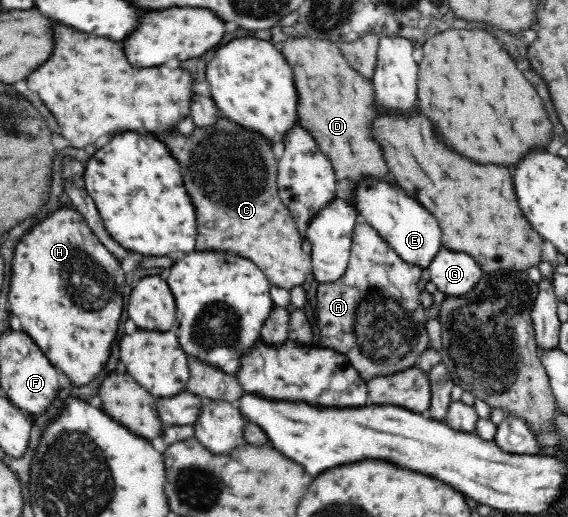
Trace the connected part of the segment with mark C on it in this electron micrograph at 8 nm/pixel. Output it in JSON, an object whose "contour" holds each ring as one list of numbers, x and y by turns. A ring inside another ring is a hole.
{"contour":[[226,117,217,118,209,128,196,128,191,138,181,138,173,134,165,138,165,145,175,154,177,162,183,168,185,186,193,196,197,206,197,250,199,252,229,252,235,256,251,259,265,274,271,287,284,288,291,292,293,288,303,287,307,275,312,273,310,254,301,249,301,234,289,209,281,202,278,195,276,178,278,177,278,160,268,140,242,126,231,122]]}

